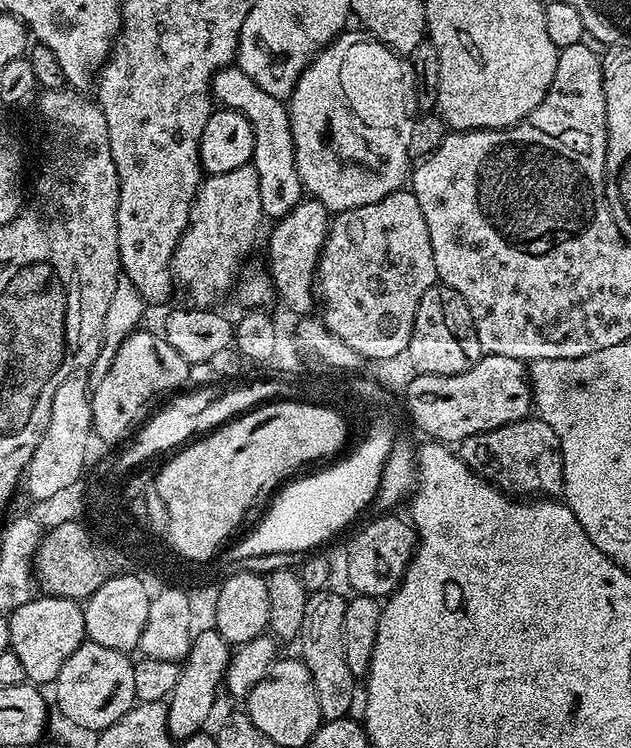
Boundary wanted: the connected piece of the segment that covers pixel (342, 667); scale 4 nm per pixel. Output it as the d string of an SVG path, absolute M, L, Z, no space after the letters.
M333 590L314 592L306 602L306 615L302 617L302 630L298 637L299 659L304 661L310 678L314 678L314 690L318 698L320 714L324 720L343 720L349 715L356 700L358 678L346 662L346 646L342 634L342 622L346 619L348 600Z

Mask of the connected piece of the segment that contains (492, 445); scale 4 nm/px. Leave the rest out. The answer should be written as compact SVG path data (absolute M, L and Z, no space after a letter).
M525 418L518 422L510 422L506 426L498 426L489 432L471 436L461 440L458 445L458 455L464 465L477 476L496 485L508 494L519 494L524 498L556 498L564 491L564 467L560 453L560 439L545 420Z

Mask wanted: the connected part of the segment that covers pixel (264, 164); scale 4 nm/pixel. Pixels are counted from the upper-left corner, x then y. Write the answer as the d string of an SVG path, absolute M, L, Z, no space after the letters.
M239 66L220 68L212 75L212 98L217 105L240 112L252 124L256 141L250 163L258 170L258 191L262 194L262 210L265 217L273 221L282 219L305 195L304 183L298 178L294 162L294 142L287 103L274 94L266 94L266 90L254 83Z

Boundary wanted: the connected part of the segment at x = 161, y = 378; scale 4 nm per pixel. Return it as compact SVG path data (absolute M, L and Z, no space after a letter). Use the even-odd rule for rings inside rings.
M137 330L129 334L118 354L114 354L114 362L110 362L106 378L95 381L91 389L92 431L95 439L104 444L127 441L133 429L148 419L164 392L179 392L187 385L184 383L188 380L190 365L186 358L182 358L182 354L178 354L178 350L174 350L174 346L170 346L163 335L156 333L155 336L152 332L144 331Z

